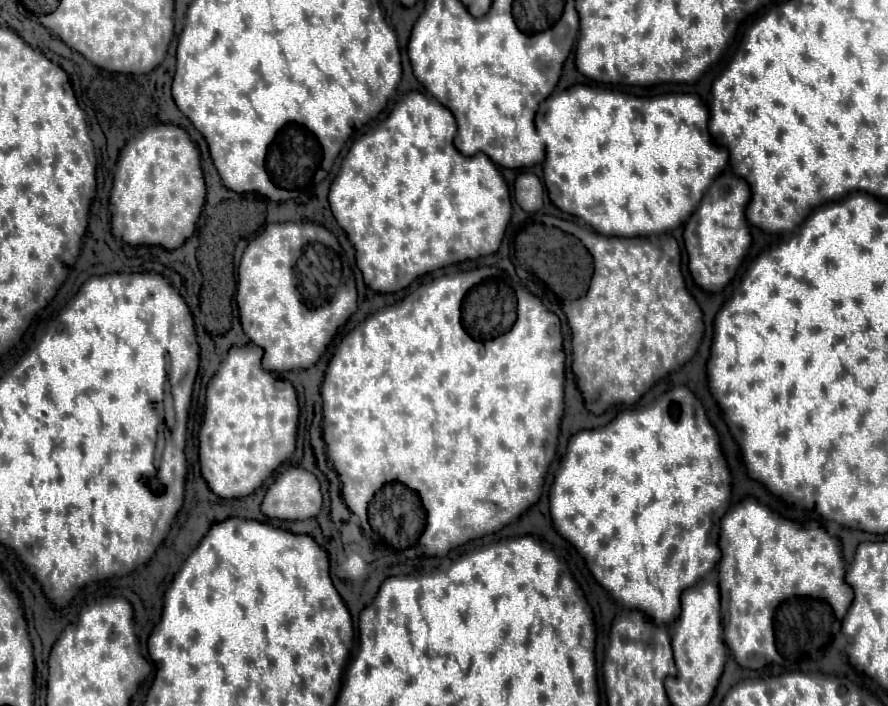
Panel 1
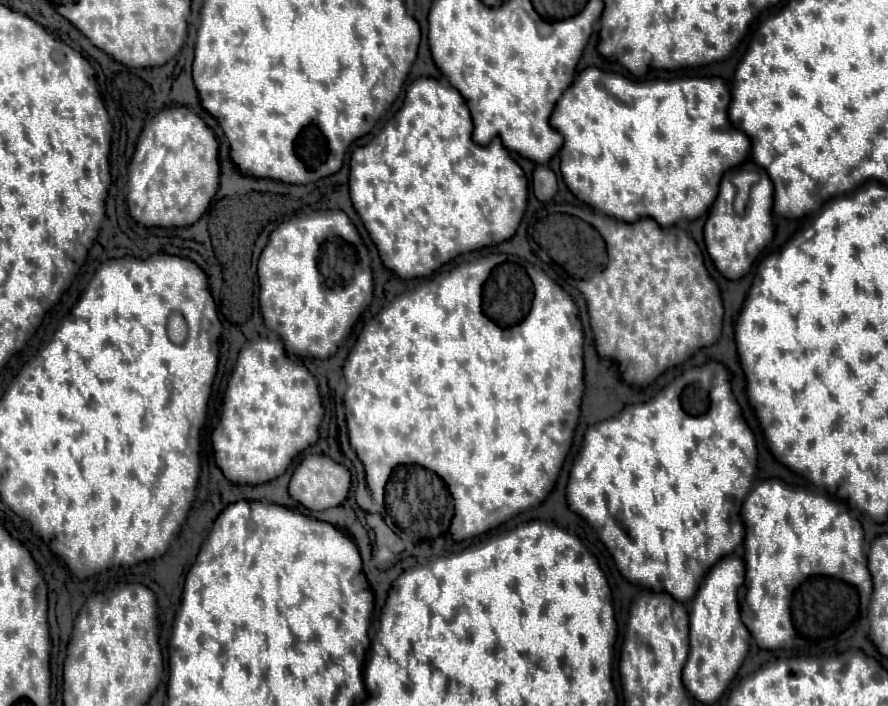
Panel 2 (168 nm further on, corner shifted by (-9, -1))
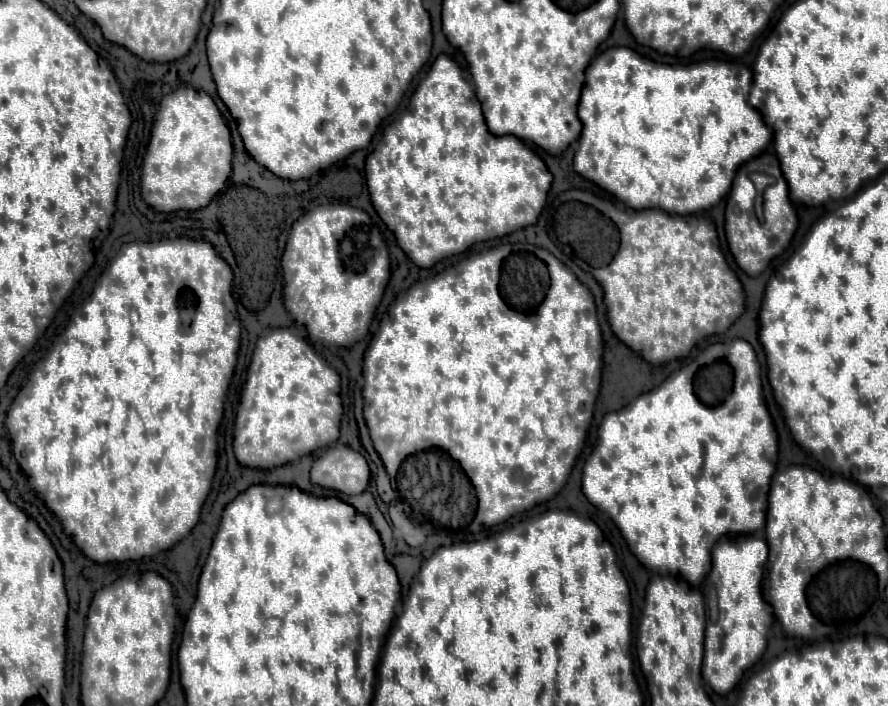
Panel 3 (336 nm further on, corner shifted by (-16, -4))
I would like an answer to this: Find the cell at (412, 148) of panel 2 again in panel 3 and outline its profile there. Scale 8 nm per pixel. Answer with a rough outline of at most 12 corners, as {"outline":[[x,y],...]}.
{"outline":[[440,55],[366,157],[420,269],[536,223],[552,175]]}

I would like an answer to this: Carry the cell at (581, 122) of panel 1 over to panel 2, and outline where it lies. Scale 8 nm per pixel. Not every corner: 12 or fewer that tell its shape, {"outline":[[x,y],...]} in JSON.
{"outline":[[589,66],[561,174],[609,216],[695,220],[751,138],[723,78]]}

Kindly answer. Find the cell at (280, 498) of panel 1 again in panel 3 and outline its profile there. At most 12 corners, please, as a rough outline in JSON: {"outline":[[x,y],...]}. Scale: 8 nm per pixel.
{"outline":[[328,449],[310,481],[322,489],[360,495],[368,463],[352,449]]}

